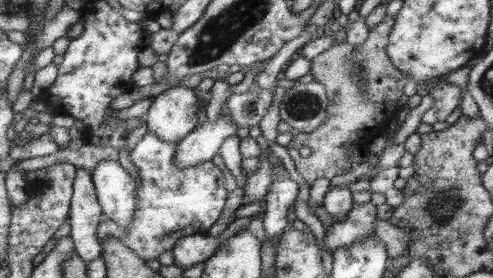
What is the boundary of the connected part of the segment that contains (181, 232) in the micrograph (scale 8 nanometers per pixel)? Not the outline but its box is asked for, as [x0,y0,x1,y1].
[98,132,228,261]

